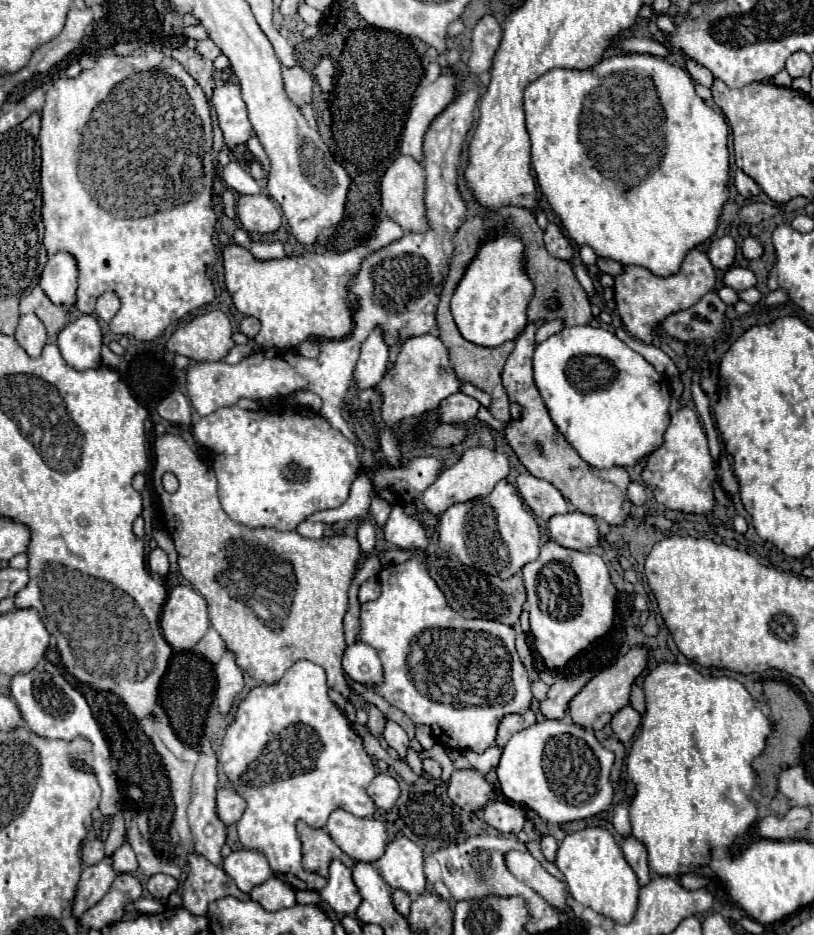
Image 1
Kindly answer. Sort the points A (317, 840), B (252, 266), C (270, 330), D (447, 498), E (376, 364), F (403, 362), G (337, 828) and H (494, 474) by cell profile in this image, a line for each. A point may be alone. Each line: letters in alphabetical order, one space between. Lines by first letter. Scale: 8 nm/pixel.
A
B C
D H
E
F
G

